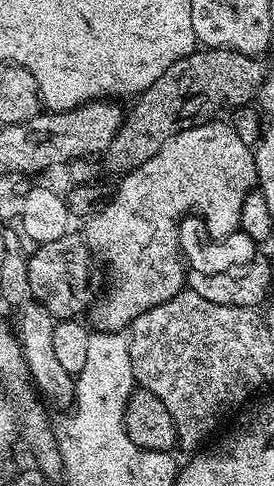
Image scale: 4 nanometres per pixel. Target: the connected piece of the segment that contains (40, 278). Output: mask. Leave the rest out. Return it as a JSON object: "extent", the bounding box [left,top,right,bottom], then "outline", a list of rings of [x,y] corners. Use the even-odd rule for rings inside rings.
{"extent":[27,231,95,321],"outline":[[[70,231],[59,239],[51,239],[51,243],[39,245],[34,253],[28,254],[28,259],[27,279],[31,279],[31,298],[36,304],[47,307],[49,314],[57,321],[80,318],[94,304],[95,258],[80,232]]]}

